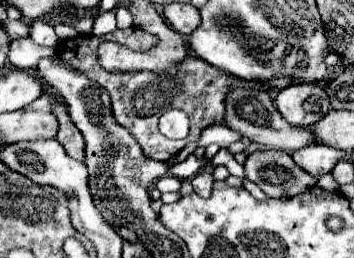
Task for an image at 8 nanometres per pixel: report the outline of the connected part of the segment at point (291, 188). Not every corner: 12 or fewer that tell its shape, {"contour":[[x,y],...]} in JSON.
{"contour":[[253,151],[245,177],[269,197],[315,185],[285,151]]}

